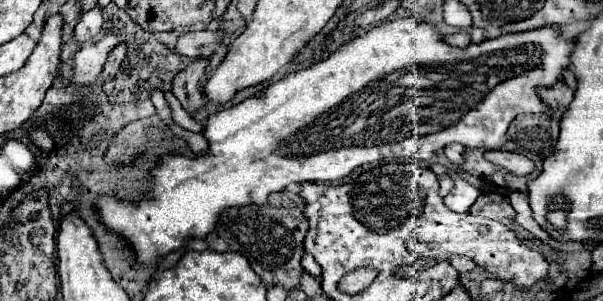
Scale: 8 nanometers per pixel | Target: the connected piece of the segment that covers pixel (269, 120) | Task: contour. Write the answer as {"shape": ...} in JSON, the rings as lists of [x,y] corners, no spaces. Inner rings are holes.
{"shape":[[[399,18],[381,24],[341,46],[327,60],[275,82],[265,90],[263,98],[247,98],[233,108],[211,114],[205,124],[205,138],[211,146],[209,154],[197,156],[195,160],[165,156],[163,164],[153,170],[153,200],[143,200],[133,206],[115,196],[103,196],[99,198],[101,222],[133,244],[139,262],[151,264],[157,256],[183,248],[187,238],[207,236],[223,208],[263,204],[271,192],[283,190],[291,182],[341,180],[357,166],[381,162],[391,156],[429,160],[451,142],[459,142],[467,148],[499,150],[505,144],[509,122],[517,114],[545,110],[535,88],[551,86],[563,78],[563,68],[569,66],[571,50],[573,42],[557,36],[553,28],[537,28],[499,36],[481,44],[469,44],[467,48],[453,48],[441,40],[435,26],[419,24],[415,18]],[[423,126],[443,128],[437,128],[441,132],[427,134]]]}

